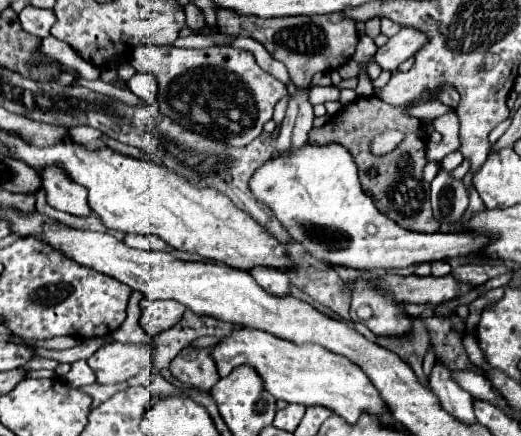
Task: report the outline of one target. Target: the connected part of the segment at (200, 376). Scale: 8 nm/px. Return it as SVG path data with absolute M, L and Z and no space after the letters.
M183 348L169 366L177 382L185 386L195 386L209 392L219 380L215 362L211 358L211 348Z

